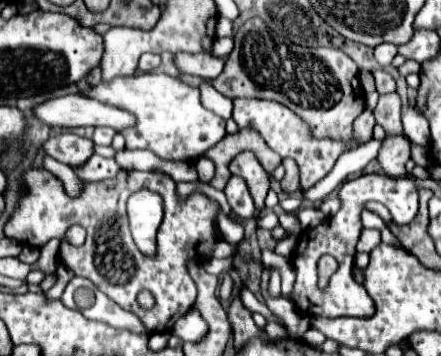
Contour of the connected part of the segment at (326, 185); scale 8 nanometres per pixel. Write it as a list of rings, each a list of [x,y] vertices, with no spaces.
[[[371,139],[369,143],[357,147],[355,151],[343,153],[343,155],[337,159],[335,167],[331,169],[331,173],[329,173],[325,179],[321,179],[319,185],[315,185],[313,189],[309,189],[309,191],[303,193],[305,199],[309,199],[309,201],[323,201],[337,185],[341,185],[341,183],[343,183],[345,179],[349,179],[351,175],[363,171],[365,165],[377,157],[379,147],[381,147],[381,141]]]

